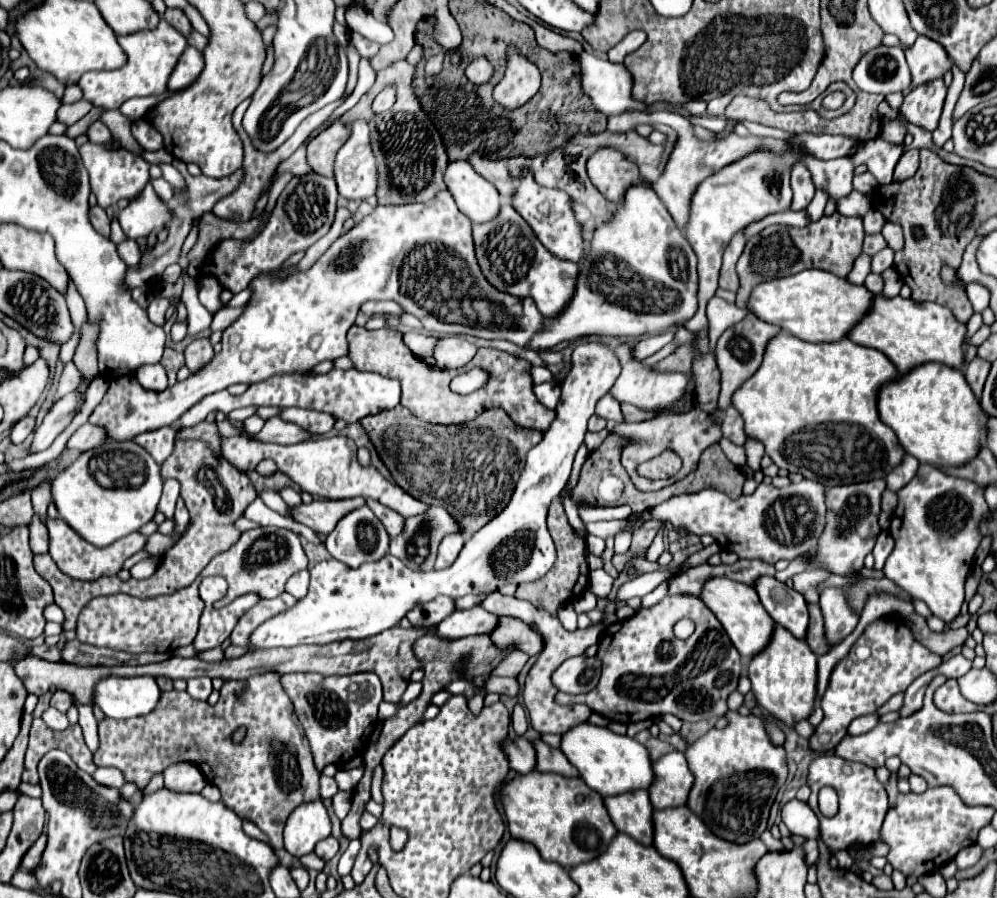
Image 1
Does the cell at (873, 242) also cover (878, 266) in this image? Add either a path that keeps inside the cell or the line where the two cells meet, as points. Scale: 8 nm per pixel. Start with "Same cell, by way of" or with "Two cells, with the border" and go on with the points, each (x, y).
Two cells, with the border (872, 257), (875, 256), (877, 252), (880, 252), (881, 250), (884, 250), (886, 247), (888, 247)

